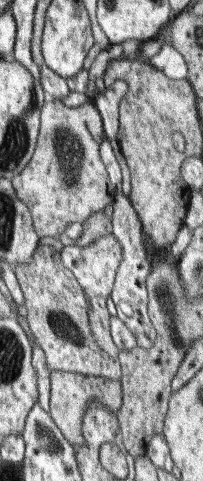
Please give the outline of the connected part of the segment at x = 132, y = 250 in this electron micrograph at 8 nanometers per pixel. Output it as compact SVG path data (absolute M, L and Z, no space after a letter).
M123 194L114 197L112 216L112 235L119 241L122 248L121 262L119 263L115 283L113 284L113 302L117 306L117 318L132 331L137 340L137 348L149 350L156 340L156 330L148 314L147 277L151 272L152 262L147 258L147 250L143 245L142 222L135 212L128 197Z

